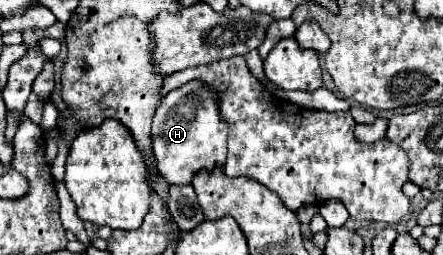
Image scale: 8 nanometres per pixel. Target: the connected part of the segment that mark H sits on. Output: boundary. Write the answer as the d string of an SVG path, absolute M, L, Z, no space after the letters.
M194 79L182 85L180 89L170 91L160 103L152 125L152 141L158 169L170 185L190 183L196 171L210 171L216 163L224 165L228 123L220 117L218 101L220 97L210 85L202 83L200 79Z

